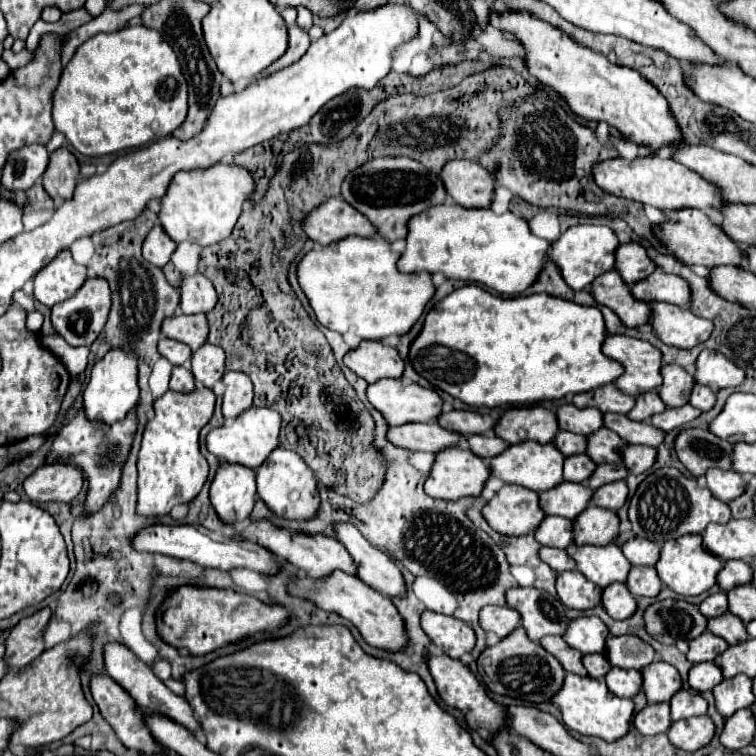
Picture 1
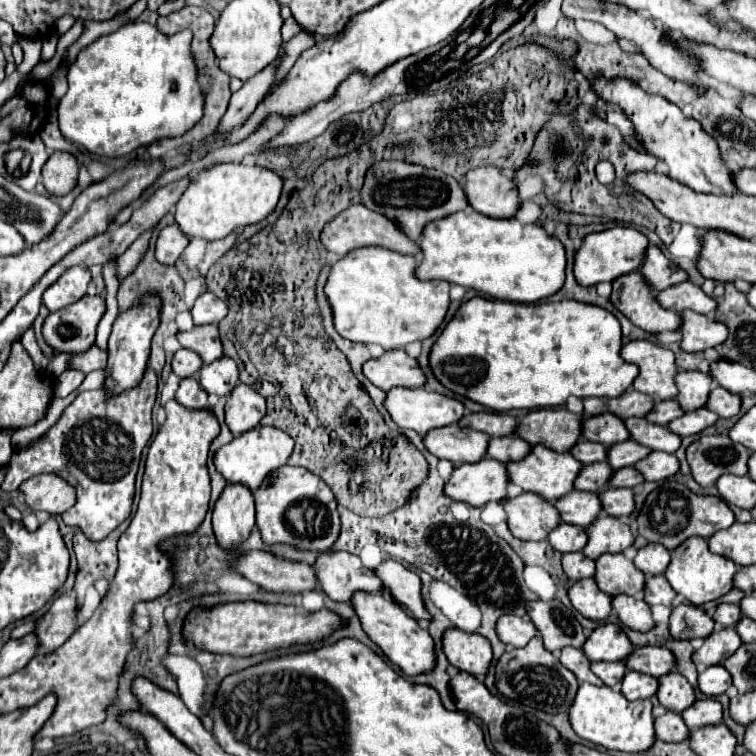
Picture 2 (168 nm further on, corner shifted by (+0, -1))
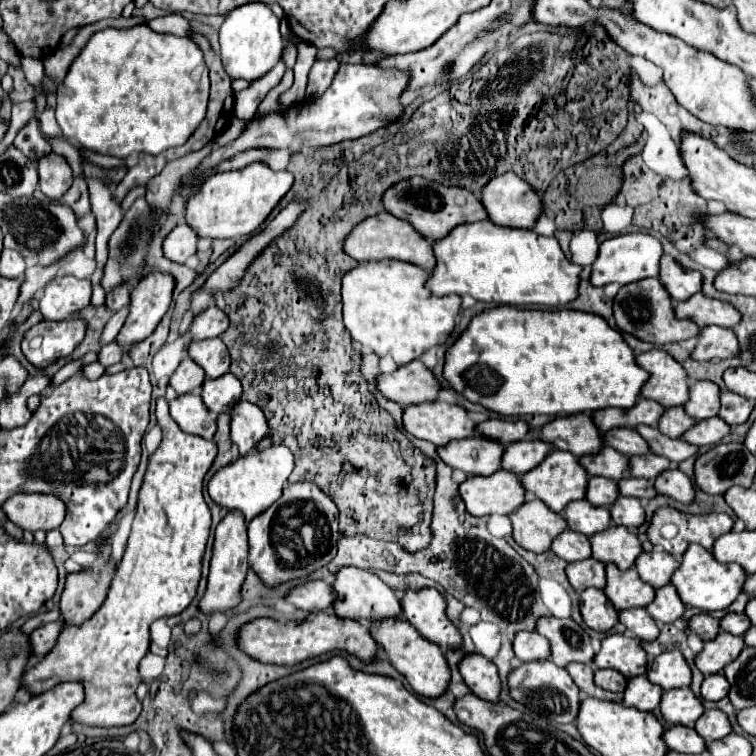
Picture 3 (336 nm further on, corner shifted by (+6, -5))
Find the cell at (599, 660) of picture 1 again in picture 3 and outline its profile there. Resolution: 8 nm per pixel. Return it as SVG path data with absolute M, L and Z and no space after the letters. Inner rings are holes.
M597 669L595 683L613 693L619 693L627 687L627 679L623 675L619 675L619 671L615 671L615 669Z

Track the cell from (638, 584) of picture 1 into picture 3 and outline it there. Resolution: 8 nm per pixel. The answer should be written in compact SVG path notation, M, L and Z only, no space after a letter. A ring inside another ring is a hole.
M665 585L655 591L655 599L653 603L647 605L647 611L659 625L665 625L665 623L673 623L675 619L679 619L685 611L685 605L679 599L675 587Z

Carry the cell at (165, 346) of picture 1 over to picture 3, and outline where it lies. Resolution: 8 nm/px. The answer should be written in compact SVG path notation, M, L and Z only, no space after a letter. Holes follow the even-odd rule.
M185 357L181 365L177 367L177 371L173 373L169 383L179 395L183 395L183 393L191 393L193 389L201 387L203 381L205 381L205 371L191 357Z

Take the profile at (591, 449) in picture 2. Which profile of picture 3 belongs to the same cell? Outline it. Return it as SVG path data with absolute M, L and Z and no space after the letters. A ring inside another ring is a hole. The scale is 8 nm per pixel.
M607 445L601 447L599 453L579 457L579 463L585 467L585 471L591 477L599 475L599 477L615 479L615 481L619 481L627 471L627 457Z

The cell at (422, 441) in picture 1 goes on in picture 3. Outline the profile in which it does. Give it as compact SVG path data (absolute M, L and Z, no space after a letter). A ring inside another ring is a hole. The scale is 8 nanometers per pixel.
M475 435L471 439L455 439L447 447L437 447L437 455L453 469L469 475L491 475L501 467L503 445Z

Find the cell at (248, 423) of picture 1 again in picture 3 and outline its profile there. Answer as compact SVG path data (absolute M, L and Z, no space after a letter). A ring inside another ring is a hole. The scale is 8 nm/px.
M269 445L265 449L251 449L247 455L221 467L207 483L207 491L215 503L225 509L239 509L247 521L263 513L281 497L281 489L293 471L293 455L285 445Z

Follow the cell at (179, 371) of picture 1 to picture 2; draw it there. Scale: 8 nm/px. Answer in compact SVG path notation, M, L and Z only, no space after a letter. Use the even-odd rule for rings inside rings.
M181 379L179 389L175 393L175 401L181 403L183 407L189 407L193 411L209 411L211 405L207 401L207 393L199 385L197 379Z

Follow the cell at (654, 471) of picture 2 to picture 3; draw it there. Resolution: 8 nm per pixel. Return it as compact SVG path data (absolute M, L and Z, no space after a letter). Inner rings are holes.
M679 469L663 471L663 475L659 475L659 479L653 479L653 485L655 485L657 493L669 495L669 497L673 497L677 501L683 501L683 503L693 501L693 483Z

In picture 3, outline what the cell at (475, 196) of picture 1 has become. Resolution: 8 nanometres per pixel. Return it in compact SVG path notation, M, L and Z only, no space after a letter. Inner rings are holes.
M515 173L495 175L481 191L483 209L489 221L503 227L533 227L541 213L541 201L535 189Z

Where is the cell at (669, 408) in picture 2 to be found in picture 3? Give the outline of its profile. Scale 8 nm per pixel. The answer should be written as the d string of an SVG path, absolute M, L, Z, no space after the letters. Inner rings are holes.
M669 407L669 409L665 409L665 413L661 415L657 427L659 427L659 431L661 431L663 435L677 439L677 437L681 437L681 433L685 433L691 425L695 425L695 419L689 417L689 415L683 411L683 407Z

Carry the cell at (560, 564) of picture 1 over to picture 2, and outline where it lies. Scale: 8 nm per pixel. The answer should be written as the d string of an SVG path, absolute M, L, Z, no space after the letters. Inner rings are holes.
M565 553L563 555L563 571L571 581L579 581L595 575L595 561L585 557L583 553Z

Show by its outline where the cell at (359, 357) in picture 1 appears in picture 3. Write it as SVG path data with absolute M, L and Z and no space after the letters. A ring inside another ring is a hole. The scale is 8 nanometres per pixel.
M419 359L397 367L393 373L377 375L375 383L387 399L401 407L407 407L407 403L433 401L439 391L433 373Z

